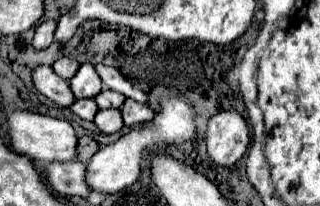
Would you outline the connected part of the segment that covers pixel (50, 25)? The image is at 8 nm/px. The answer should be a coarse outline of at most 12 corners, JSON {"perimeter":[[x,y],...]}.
{"perimeter":[[42,22],[36,28],[32,46],[44,50],[52,44],[56,22]]}

